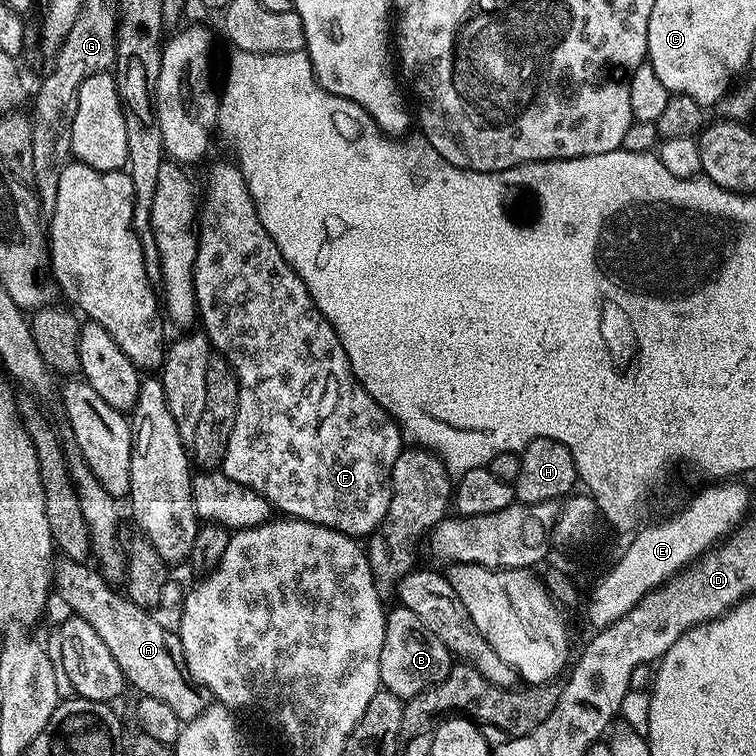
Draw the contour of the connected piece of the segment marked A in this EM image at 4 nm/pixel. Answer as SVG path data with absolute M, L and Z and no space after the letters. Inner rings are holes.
M67 558L61 559L61 561L61 564L59 561L54 568L55 595L58 594L64 599L65 606L69 608L67 611L71 615L81 616L83 620L90 622L90 626L94 626L94 630L98 630L98 638L102 638L102 642L106 642L106 647L110 649L110 654L114 654L114 662L118 662L125 681L131 687L133 684L140 696L158 698L158 702L170 706L170 710L174 710L174 714L178 714L181 722L194 720L201 716L206 707L206 700L201 689L190 679L188 670L184 666L182 642L179 635L173 629L171 632L170 629L163 628L152 617L151 611L138 606L133 600L125 598L121 593L121 597L116 592L112 592L108 596L109 581L105 580L95 567L92 567L93 569L87 568L89 566L87 563Z

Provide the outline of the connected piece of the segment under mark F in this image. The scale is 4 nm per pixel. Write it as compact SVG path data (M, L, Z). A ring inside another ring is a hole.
M231 159L220 160L208 172L208 189L202 192L202 203L198 208L198 227L196 234L196 257L194 258L194 294L196 295L196 310L202 331L208 338L209 345L219 355L228 361L228 365L234 370L236 381L240 383L238 390L238 414L234 418L234 430L228 439L226 446L226 458L222 465L224 475L229 476L234 482L242 486L250 486L262 498L272 503L273 509L280 508L285 517L294 520L305 520L321 524L327 528L338 530L342 534L353 538L368 538L372 532L381 527L390 510L390 498L392 497L392 471L394 462L402 450L402 433L396 425L392 415L385 410L358 382L350 362L346 358L346 350L342 350L342 342L338 334L330 326L330 322L320 310L314 310L315 302L308 292L302 292L302 302L294 300L290 296L290 270L292 267L282 258L278 246L266 234L262 222L258 218L258 210L254 206L254 198L250 198L250 190L246 186L240 165Z

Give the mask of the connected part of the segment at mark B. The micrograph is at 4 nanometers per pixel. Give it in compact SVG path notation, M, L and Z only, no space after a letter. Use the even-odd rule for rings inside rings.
M396 606L396 609L389 611L384 618L384 637L382 638L382 658L380 659L380 682L381 685L387 691L393 692L394 695L399 696L401 700L407 702L412 699L413 696L417 696L418 694L422 694L423 692L428 691L429 688L436 687L437 684L441 684L445 678L448 677L448 671L452 668L454 663L454 657L451 652L449 652L447 646L443 644L440 640L439 636L437 636L434 630L430 630L426 626L426 622L422 622L422 618L418 618L418 614L414 614L414 610L410 610L409 608L403 606Z

